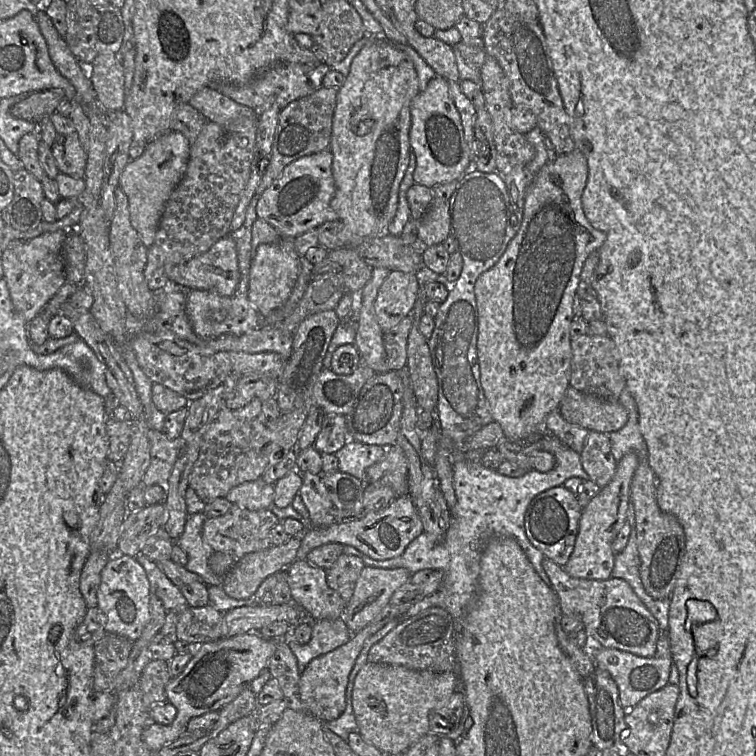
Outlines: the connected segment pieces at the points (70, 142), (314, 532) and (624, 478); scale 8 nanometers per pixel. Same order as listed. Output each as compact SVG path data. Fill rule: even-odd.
M76 132L67 135L57 134L51 149L60 173L84 179L87 154Z
M409 495L398 496L385 508L370 512L360 519L325 527L307 527L301 535L297 559L307 559L311 550L333 542L353 546L375 560L392 559L401 555L407 546L423 532L423 524L413 500Z
M634 452L625 454L617 464L612 480L582 509L574 550L565 566L561 566L571 577L588 580L611 578L614 568L613 541L627 522L630 484L638 464L639 459Z

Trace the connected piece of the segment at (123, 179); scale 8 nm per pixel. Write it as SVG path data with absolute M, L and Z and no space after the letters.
M169 131L147 143L142 155L130 161L120 175L119 186L128 199L130 222L146 248L155 238L163 208L187 169L190 143L180 132Z

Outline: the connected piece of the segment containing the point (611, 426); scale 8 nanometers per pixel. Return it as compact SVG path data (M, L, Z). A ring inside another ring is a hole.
M570 386L558 410L567 422L606 434L621 429L628 420L626 409L618 401L606 401Z

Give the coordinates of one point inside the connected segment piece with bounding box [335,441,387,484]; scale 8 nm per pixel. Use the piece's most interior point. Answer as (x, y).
(354, 458)

